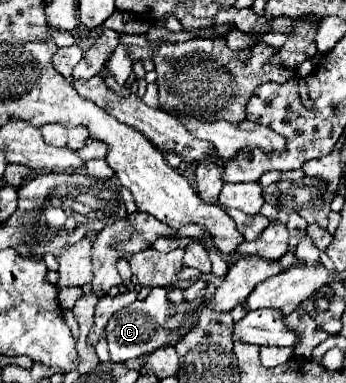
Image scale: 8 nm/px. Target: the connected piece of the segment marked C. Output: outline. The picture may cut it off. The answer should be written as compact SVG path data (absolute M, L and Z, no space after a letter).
M153 288L145 300L137 300L131 306L113 314L107 324L107 342L109 342L111 360L127 362L131 358L145 356L147 352L153 352L165 344L175 344L177 332L165 330L165 320L169 318L169 310L171 310L171 300L167 298L167 290Z

